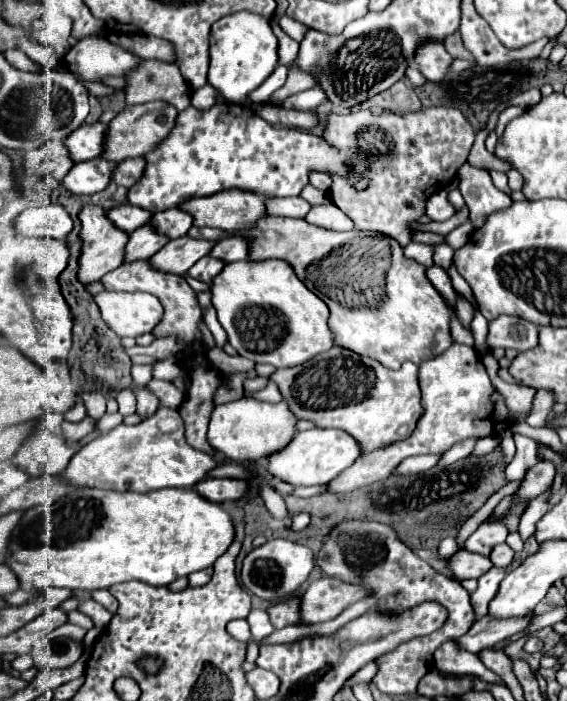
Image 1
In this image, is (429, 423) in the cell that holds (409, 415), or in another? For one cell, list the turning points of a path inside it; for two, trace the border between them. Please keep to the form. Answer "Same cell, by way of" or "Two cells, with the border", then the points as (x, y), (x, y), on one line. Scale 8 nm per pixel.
Two cells, with the border (362, 454), (385, 448), (387, 445), (409, 438), (413, 434), (419, 419), (424, 413), (424, 404), (421, 403), (422, 391), (419, 385), (419, 366)

